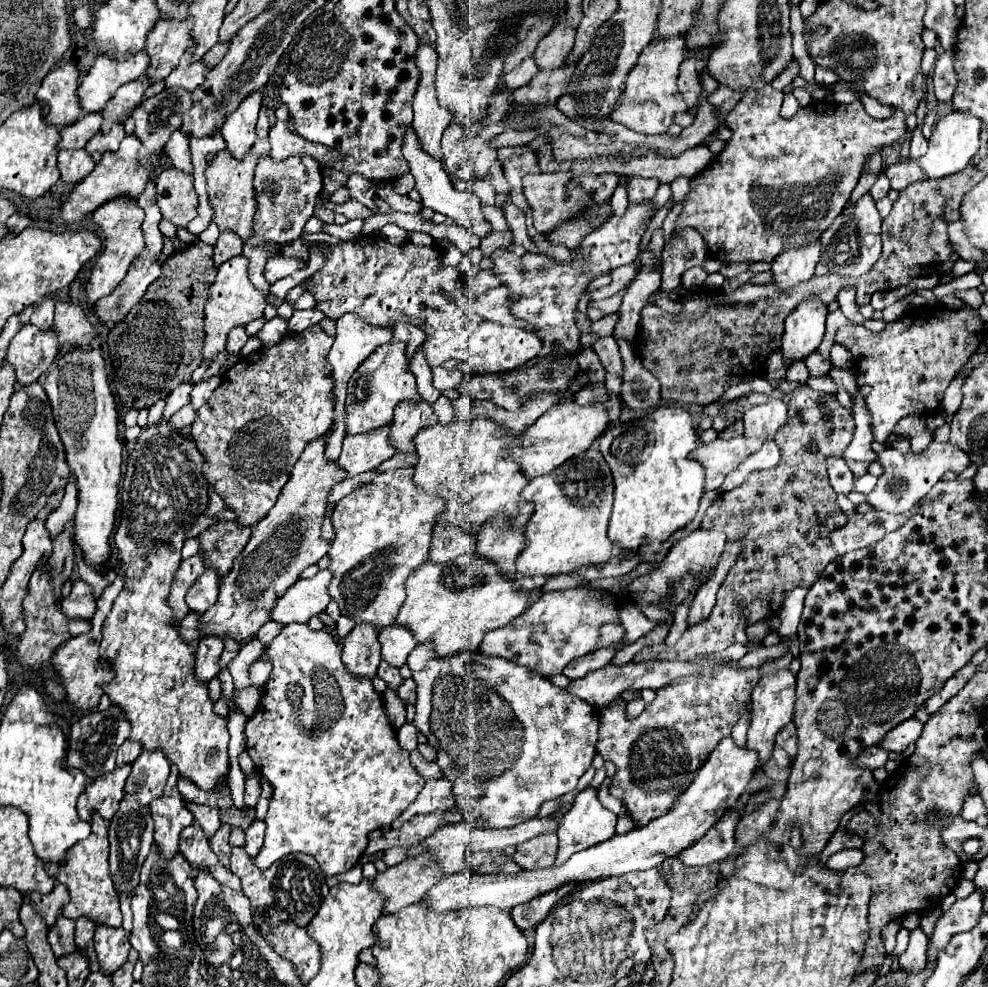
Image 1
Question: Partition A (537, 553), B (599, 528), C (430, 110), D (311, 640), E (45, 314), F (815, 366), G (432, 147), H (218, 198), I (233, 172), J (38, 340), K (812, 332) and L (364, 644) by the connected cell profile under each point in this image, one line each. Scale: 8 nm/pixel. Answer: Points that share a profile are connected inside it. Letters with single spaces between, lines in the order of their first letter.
A B
C G
D
E
F
H I
J
K
L

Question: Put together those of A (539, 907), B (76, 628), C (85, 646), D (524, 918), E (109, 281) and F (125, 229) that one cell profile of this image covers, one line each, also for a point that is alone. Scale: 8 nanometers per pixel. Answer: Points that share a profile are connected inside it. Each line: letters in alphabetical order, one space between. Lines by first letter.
A D
B
C
E F

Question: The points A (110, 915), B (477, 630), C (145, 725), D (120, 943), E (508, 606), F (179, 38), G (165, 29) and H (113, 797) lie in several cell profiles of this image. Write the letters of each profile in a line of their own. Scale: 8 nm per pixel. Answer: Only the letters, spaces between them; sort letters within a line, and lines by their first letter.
A
B E
C
D
F G
H

